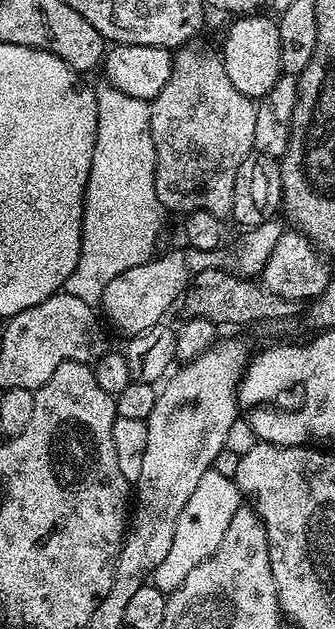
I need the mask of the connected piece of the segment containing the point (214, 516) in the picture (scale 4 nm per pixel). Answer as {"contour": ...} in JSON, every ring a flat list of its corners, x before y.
{"contour":[[213,470,206,472,204,478,196,482,196,490,192,490,192,498,188,498,184,510,180,510,180,518,176,518,176,535,172,538,172,550,168,550,164,562,160,562,160,566,156,566,152,574,152,582,155,586,167,594,175,592,184,582,184,578,188,578,188,573,196,570,196,566,200,566,200,562,207,560,216,550,216,546,220,546,220,541,224,539,228,525,232,522,232,514,236,514,236,510,243,507,243,504,244,497,234,478,224,477,223,474,218,474]]}

